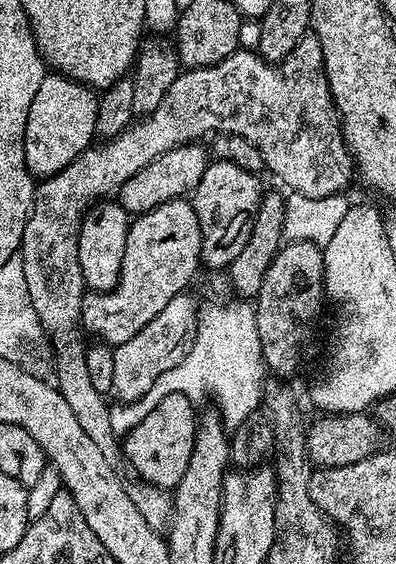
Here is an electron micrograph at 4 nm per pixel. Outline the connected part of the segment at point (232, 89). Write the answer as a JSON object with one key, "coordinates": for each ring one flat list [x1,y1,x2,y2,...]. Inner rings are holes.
{"coordinates":[[315,34,303,36,298,42,298,46,291,54,280,64,270,67,263,58,252,50,238,50,234,54,230,54,230,58,226,58,222,62,218,62,214,66,202,66,201,68,189,68,181,71,179,78,174,82,174,86,170,86,170,90,166,90,166,94,162,98,162,102,158,106,158,110,154,110,154,114,137,119,129,124,127,130,122,134,105,139,103,142,93,143,82,154,78,154,78,158,74,158,74,162,70,162,70,166,66,166,62,170,58,170,58,174,53,176,45,176,36,185,36,193,32,199,32,213,28,215,26,222,26,230,22,230,22,242,20,243,20,251,18,253,22,262,22,270,26,270,26,290,30,290,30,302,34,302,34,314,38,314,38,322,44,328,45,333,52,336,52,352,56,355,56,380,54,379,54,387,62,394,62,398,66,398,67,404,70,405,70,411,73,412,74,418,78,418,78,426,82,426,82,431,89,436,94,442,94,446,98,446,98,450,102,454,102,458,106,458,106,462,110,462,110,466,117,474,123,473,126,468,124,459,124,449,122,447,121,437,114,430,114,426,110,426,109,401,105,393,94,390,94,382,90,379,90,370,86,367,86,347,85,337,82,335,82,325,80,322,80,311,82,310,82,298,86,291,84,275,82,274,82,262,78,262,78,234,80,233,80,224,84,220,84,214,89,207,97,202,103,201,111,194,119,193,120,188,126,182,126,178,134,178,134,174,138,174,138,170,142,170,142,166,150,166,150,162,154,162,160,155,166,154,167,151,174,150,183,144,191,144,193,142,203,141,205,138,211,137,213,134,222,132,233,132,242,138,246,138,246,142,254,142,254,146,258,146,258,150,264,155,264,167,270,173,273,172,282,183,285,189,297,192,298,194,306,194,306,198,326,198,327,196,339,196,345,191,351,180,354,180,354,161,351,152,348,151,348,143,344,140,344,129,340,126,340,113,336,110,336,103,332,100,332,91,328,85,328,79,324,73,324,58,322,56,322,46,320,40],[268,92,272,95,272,100,276,103,276,112,268,112]]}

